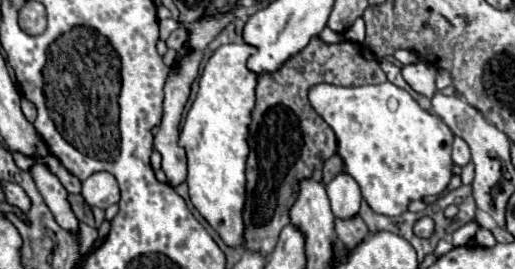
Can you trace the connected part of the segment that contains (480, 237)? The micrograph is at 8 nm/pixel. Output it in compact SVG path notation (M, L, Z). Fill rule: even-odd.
M479 229L477 233L475 233L475 239L469 239L469 243L467 245L481 245L481 247L493 247L497 241L495 241L495 237L493 237L493 233L489 231L489 229Z

